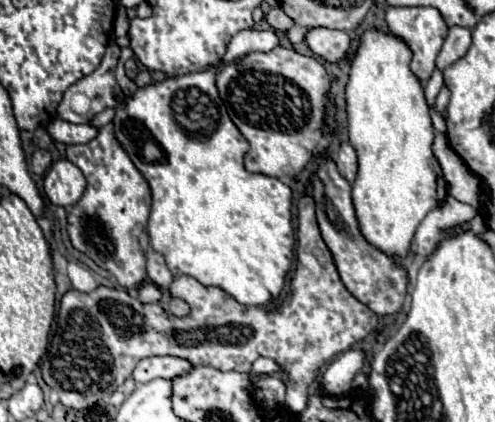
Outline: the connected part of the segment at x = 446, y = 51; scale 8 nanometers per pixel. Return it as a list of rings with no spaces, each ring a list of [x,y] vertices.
[[[452,27],[448,31],[448,37],[446,37],[444,45],[442,45],[442,51],[438,53],[436,67],[446,69],[448,65],[452,65],[460,57],[464,57],[470,43],[472,43],[472,33],[466,27]]]

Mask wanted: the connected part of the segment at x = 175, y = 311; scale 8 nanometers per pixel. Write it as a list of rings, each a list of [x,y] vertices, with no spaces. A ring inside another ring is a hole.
[[[176,297],[170,299],[170,313],[172,313],[172,315],[176,315],[176,317],[184,317],[184,315],[188,315],[188,311],[190,311],[190,307],[188,307],[186,301],[176,299]]]

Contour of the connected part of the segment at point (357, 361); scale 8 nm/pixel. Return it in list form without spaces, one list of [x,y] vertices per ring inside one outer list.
[[[348,349],[338,355],[328,369],[322,373],[322,387],[328,395],[348,395],[352,389],[354,375],[364,367],[366,351],[362,349]]]

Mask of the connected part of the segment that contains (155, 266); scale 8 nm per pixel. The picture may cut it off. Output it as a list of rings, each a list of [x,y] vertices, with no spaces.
[[[150,251],[146,255],[146,259],[148,259],[148,277],[152,279],[152,283],[158,285],[160,289],[168,291],[170,283],[174,281],[174,275],[168,271],[168,267],[164,263],[164,257],[160,253],[156,253],[156,251]]]

